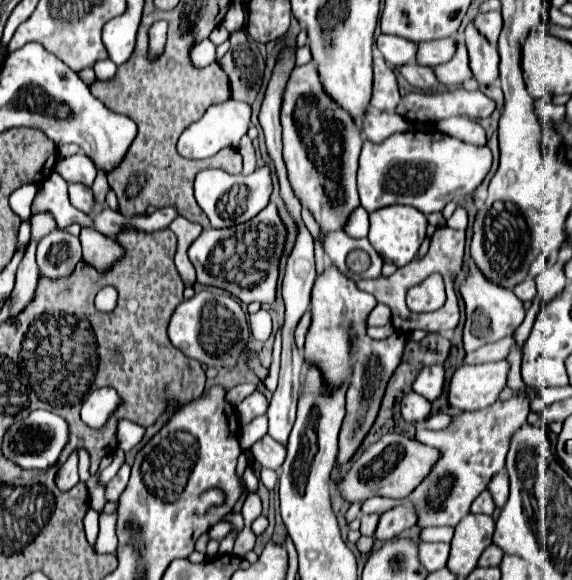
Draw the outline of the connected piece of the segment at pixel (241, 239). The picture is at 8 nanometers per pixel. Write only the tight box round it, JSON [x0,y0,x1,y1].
[188,202,287,304]

